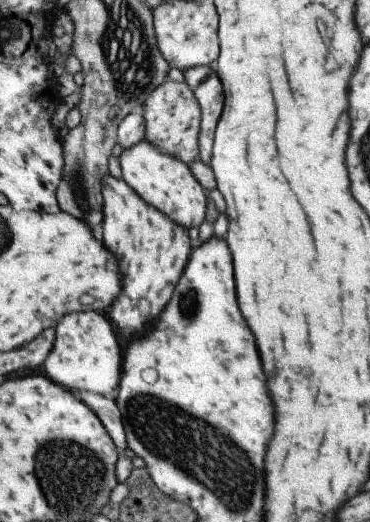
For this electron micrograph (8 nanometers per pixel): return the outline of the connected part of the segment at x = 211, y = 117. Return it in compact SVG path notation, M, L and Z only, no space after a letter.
M208 76L194 88L193 96L200 110L197 158L204 165L211 160L212 134L222 110L222 90L216 76Z

